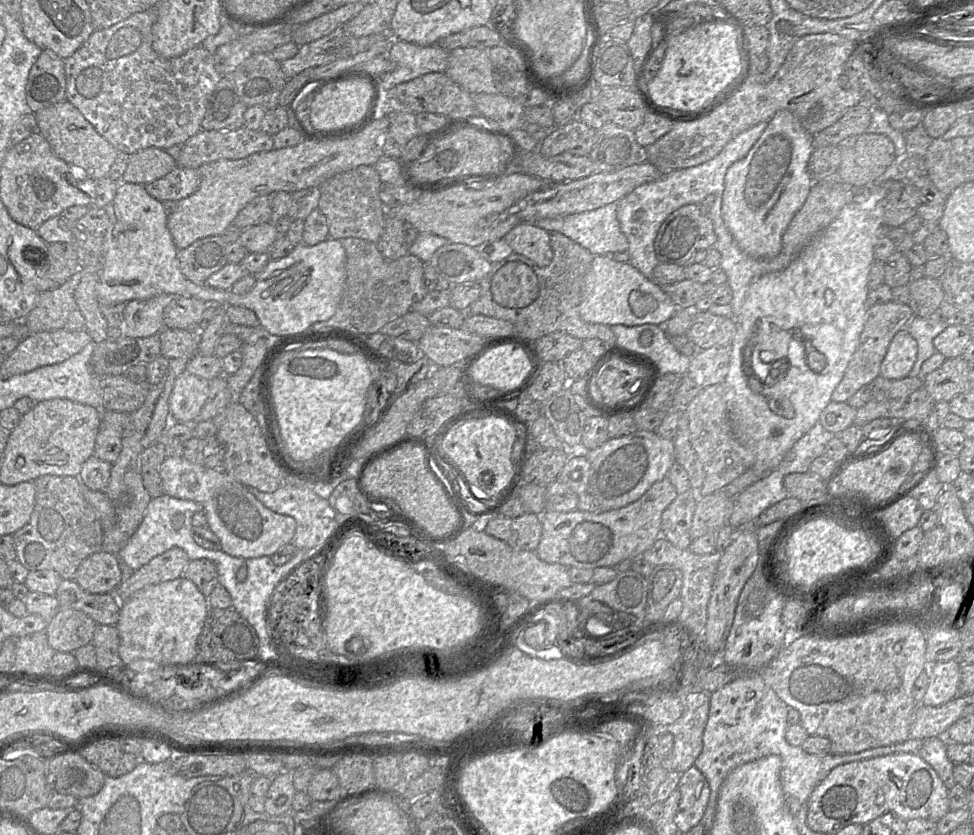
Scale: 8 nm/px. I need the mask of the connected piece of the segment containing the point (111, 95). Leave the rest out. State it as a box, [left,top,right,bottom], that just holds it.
[65,6,221,155]

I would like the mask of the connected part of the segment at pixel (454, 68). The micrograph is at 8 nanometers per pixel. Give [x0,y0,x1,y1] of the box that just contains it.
[446,47,497,94]

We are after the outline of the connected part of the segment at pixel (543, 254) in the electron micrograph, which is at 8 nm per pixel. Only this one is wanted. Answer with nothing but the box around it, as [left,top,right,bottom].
[503,222,553,267]

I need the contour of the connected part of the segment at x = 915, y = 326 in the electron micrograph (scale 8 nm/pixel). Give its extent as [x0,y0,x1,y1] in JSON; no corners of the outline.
[906,312,947,376]

